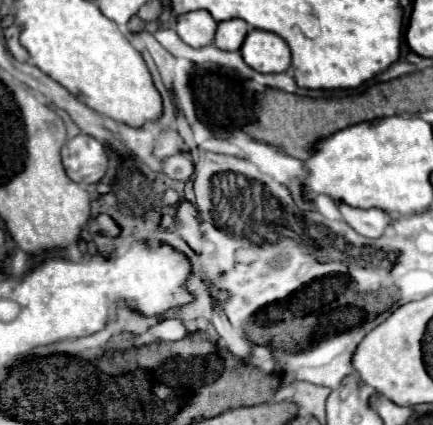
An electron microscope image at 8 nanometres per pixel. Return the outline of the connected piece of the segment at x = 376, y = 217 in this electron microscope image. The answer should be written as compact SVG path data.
M337 203L345 223L349 223L363 237L381 237L385 227L391 223L391 215L379 209L355 209L347 203Z

